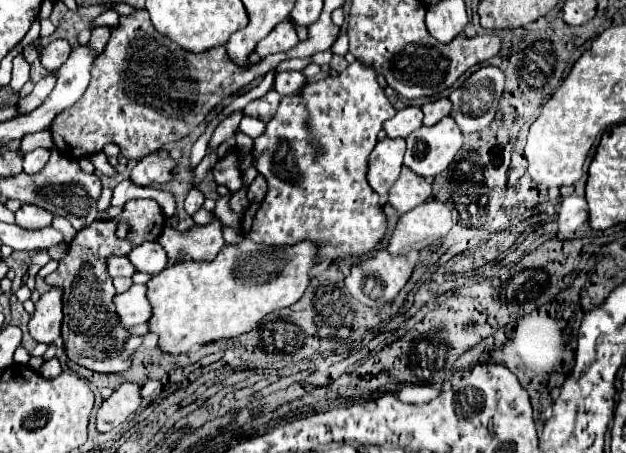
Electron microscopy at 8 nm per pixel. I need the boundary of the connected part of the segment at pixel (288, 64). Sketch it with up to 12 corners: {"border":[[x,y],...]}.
{"border":[[286,59],[278,71],[302,71],[310,59]]}

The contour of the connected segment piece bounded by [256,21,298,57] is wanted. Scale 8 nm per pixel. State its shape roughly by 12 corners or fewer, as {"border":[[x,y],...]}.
{"border":[[284,21],[256,45],[260,57],[288,51],[296,43],[292,23]]}

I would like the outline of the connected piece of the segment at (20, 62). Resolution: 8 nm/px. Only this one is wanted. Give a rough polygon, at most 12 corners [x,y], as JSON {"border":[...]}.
{"border":[[22,53],[14,57],[10,87],[14,93],[30,77],[30,63]]}

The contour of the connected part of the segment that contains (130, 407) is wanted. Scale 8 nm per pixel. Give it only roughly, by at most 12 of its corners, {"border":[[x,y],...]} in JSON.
{"border":[[122,383],[98,409],[106,433],[140,407],[140,385]]}

